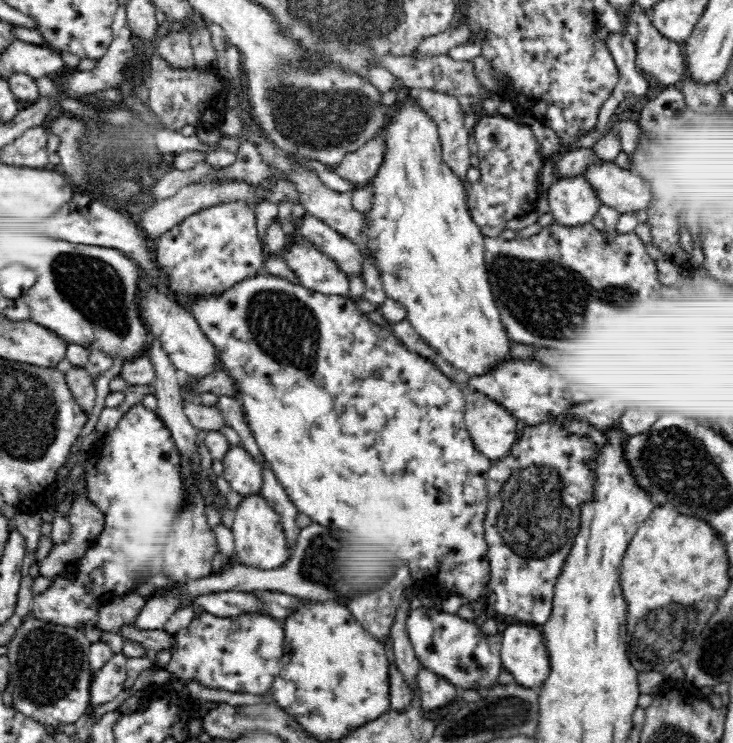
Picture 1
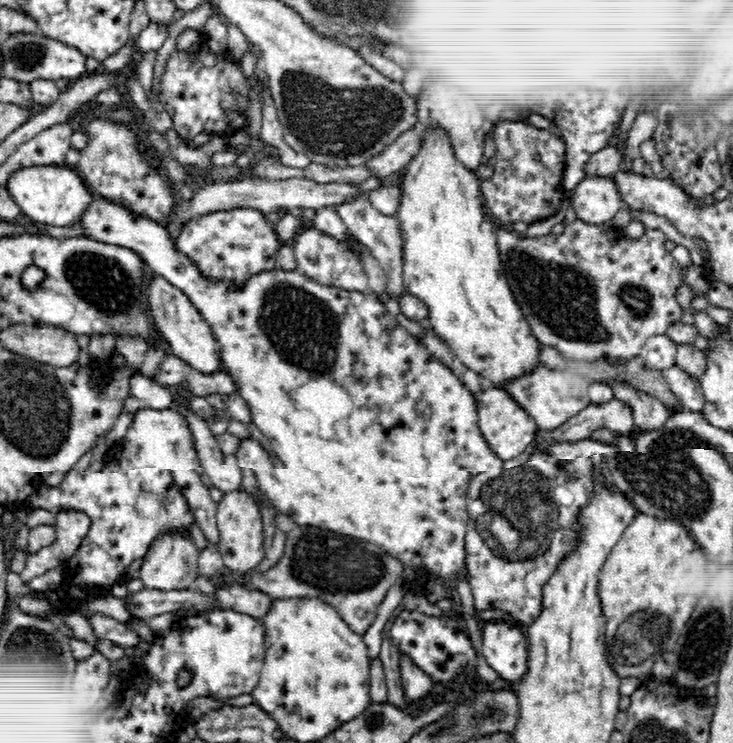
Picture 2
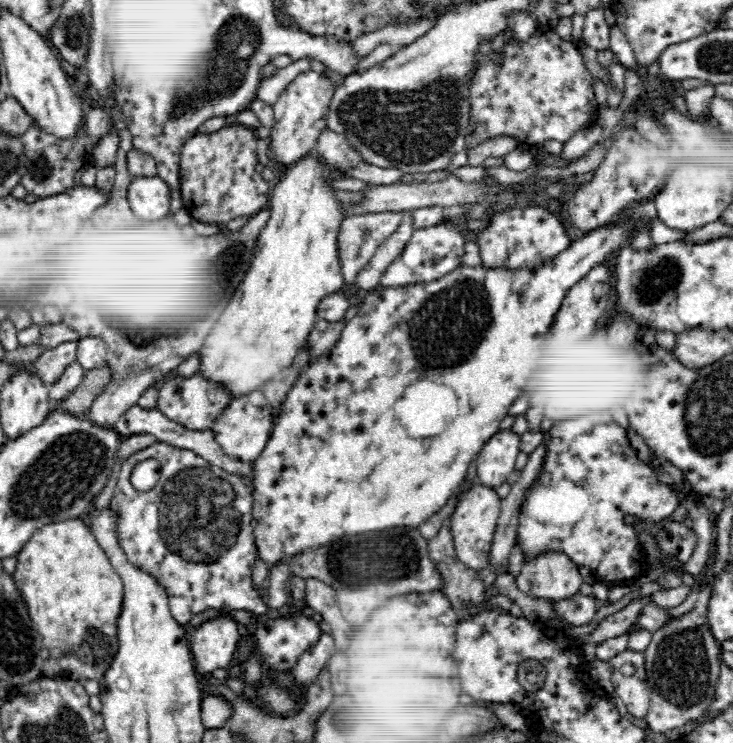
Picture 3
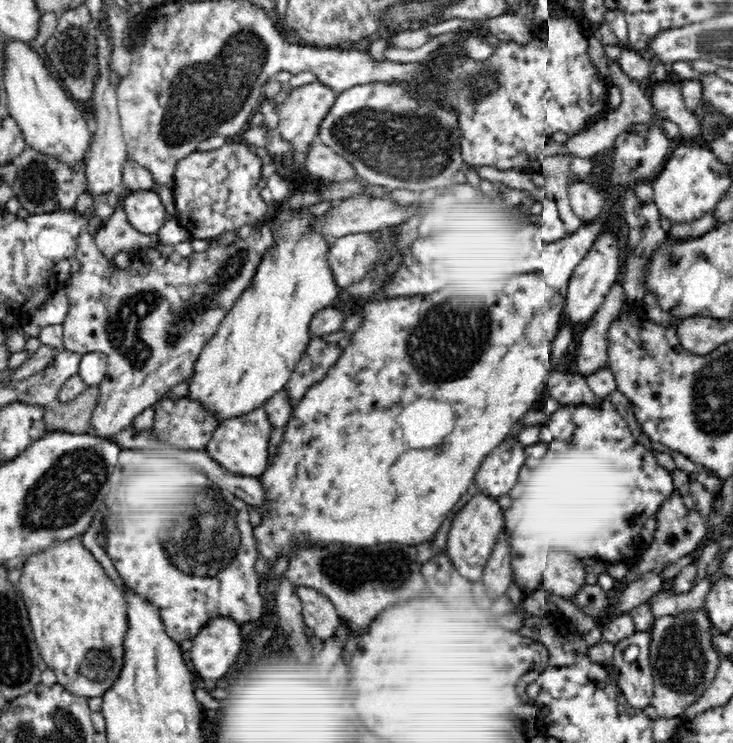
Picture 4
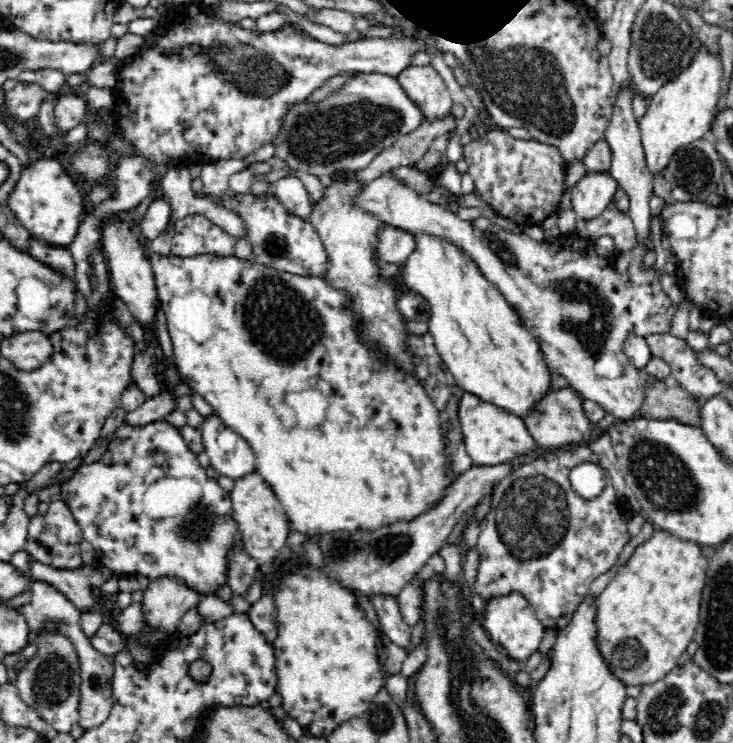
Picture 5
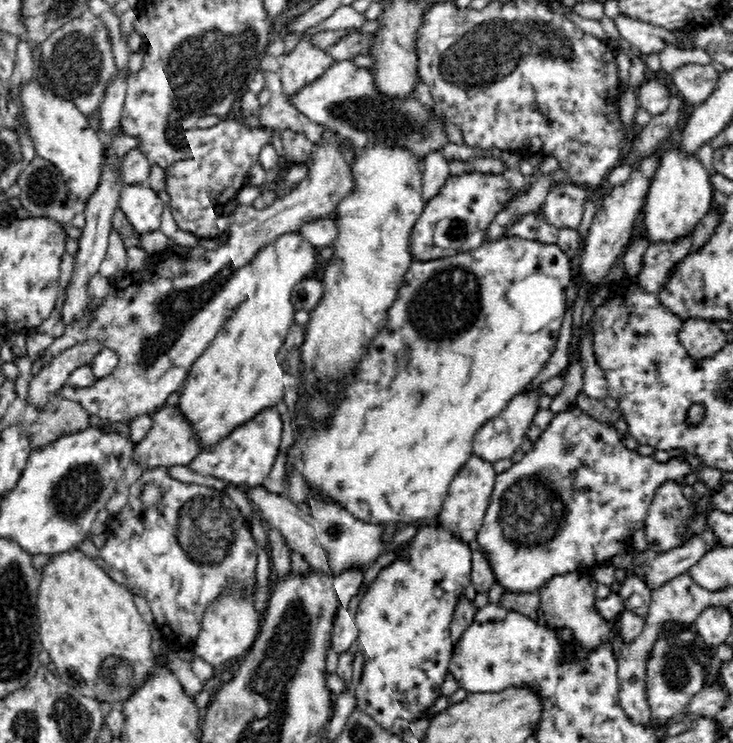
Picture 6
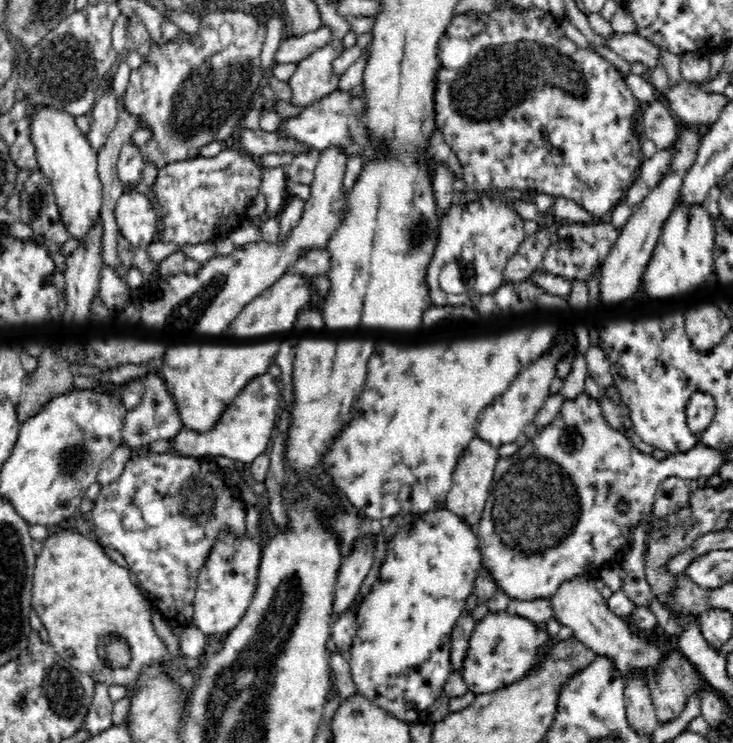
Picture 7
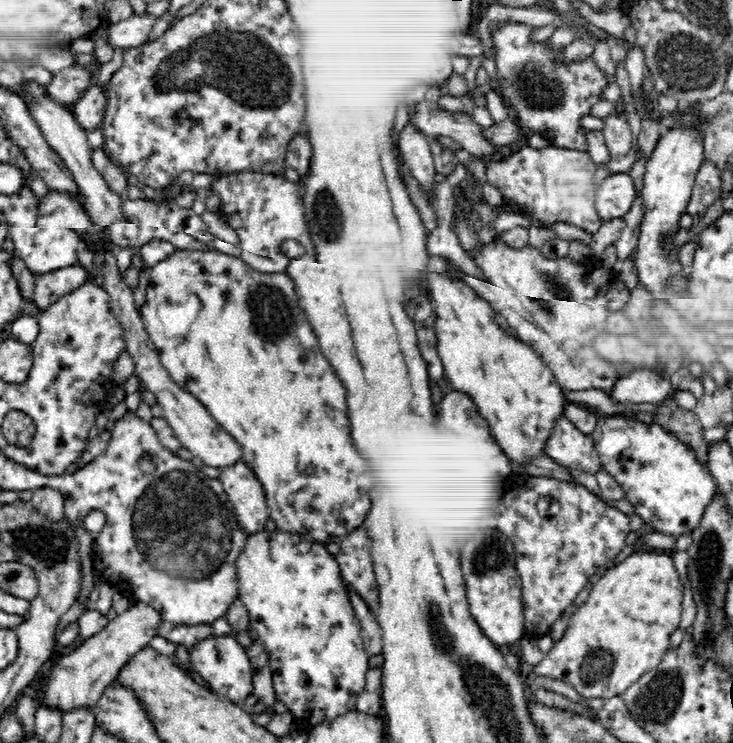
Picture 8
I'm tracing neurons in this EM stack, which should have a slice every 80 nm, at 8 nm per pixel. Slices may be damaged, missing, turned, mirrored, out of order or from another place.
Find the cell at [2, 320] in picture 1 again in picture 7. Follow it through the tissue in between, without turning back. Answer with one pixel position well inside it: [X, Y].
[705, 324]

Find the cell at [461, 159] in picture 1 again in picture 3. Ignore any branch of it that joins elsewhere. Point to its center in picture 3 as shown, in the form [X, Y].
[300, 114]

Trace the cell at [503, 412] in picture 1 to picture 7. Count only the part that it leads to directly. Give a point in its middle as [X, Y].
[243, 433]

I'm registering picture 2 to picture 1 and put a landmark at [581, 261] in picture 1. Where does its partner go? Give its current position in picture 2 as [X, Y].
[598, 260]

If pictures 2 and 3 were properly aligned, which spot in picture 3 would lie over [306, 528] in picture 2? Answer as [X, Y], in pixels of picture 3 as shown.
[409, 527]

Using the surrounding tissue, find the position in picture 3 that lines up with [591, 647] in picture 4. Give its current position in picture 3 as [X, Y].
[590, 662]

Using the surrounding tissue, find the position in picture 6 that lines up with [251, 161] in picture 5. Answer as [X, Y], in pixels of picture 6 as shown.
[476, 147]

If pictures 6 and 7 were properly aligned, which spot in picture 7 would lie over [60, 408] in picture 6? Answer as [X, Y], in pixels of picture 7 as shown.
[53, 359]

